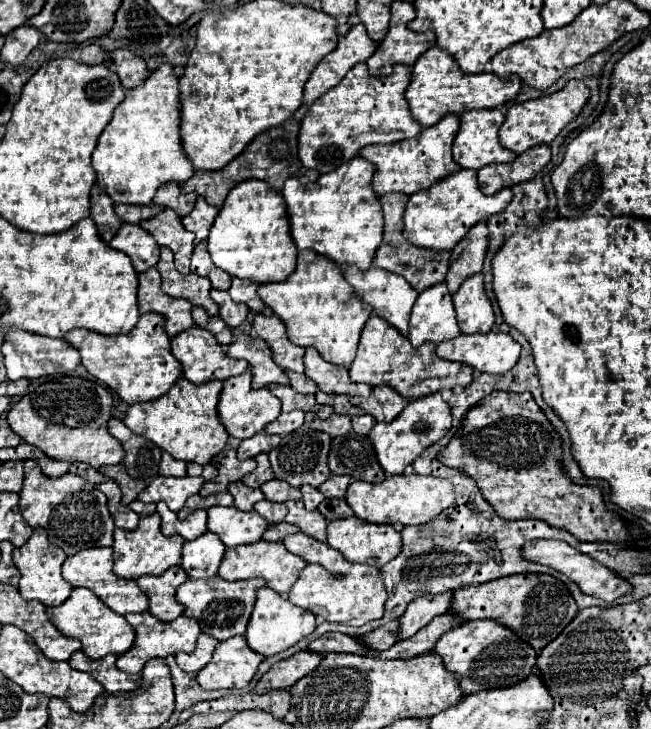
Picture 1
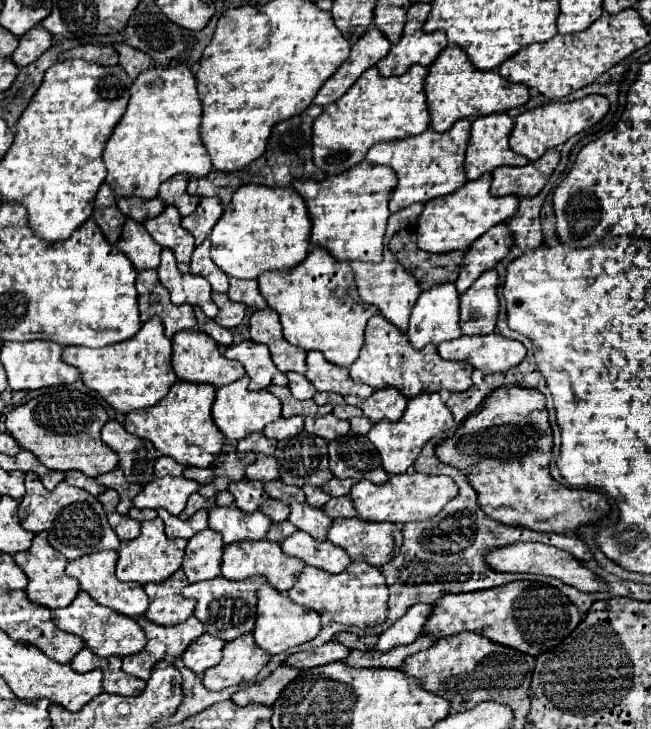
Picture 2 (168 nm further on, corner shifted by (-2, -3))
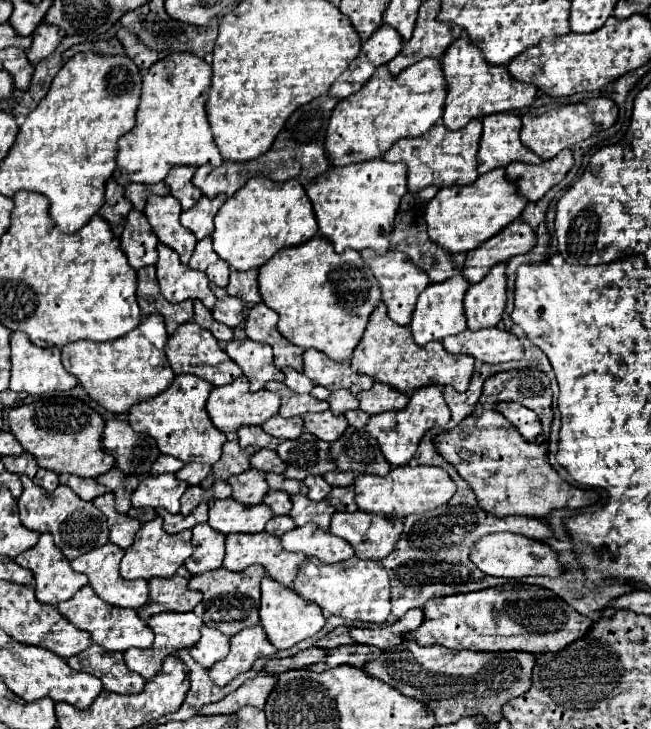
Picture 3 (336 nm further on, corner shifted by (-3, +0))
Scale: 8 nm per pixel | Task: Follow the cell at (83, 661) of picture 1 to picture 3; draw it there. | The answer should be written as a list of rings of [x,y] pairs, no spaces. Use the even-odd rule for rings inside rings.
[[[90,645],[66,661],[76,671],[96,675],[104,683],[104,689],[112,693],[140,693],[146,683],[144,677],[126,667],[122,653],[110,653],[100,645]]]

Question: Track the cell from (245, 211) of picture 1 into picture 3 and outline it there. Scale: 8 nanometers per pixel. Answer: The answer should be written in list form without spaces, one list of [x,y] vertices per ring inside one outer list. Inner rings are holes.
[[[268,177],[250,179],[242,191],[234,193],[234,197],[228,197],[218,209],[214,225],[214,251],[230,265],[230,269],[238,271],[258,269],[276,251],[300,245],[318,233],[312,203],[296,179],[284,183],[276,183]]]

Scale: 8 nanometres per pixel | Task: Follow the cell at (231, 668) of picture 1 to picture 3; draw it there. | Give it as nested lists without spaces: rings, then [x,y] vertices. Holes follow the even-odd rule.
[[[262,625],[248,627],[230,639],[230,653],[210,667],[210,679],[228,685],[236,675],[248,671],[258,657],[272,657],[276,647],[268,641]]]

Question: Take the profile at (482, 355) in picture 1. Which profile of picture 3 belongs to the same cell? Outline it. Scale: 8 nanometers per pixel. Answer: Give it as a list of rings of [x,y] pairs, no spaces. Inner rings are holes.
[[[492,327],[480,331],[462,331],[458,335],[450,335],[444,341],[446,351],[450,353],[466,353],[482,363],[502,363],[512,359],[522,359],[524,347],[516,335],[510,331]]]

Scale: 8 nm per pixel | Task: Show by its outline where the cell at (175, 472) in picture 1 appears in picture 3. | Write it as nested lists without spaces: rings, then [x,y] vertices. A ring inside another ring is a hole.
[[[160,455],[154,465],[152,465],[152,475],[162,475],[162,473],[176,473],[178,469],[182,469],[184,463],[170,457],[170,455]]]

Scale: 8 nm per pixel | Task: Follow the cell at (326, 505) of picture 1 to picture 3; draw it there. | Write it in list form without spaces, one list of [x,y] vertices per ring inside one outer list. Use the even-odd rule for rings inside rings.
[[[332,487],[326,501],[330,501],[330,505],[336,511],[356,511],[358,509],[356,501],[354,501],[354,489],[352,487]]]

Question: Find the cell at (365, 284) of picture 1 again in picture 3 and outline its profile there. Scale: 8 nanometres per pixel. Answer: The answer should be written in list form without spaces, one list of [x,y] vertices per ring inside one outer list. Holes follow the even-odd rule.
[[[362,249],[360,251],[364,263],[370,265],[370,269],[374,271],[374,277],[378,279],[380,287],[382,287],[382,301],[388,307],[388,315],[392,321],[400,323],[400,325],[410,325],[414,307],[416,307],[416,299],[418,295],[424,291],[426,285],[430,285],[430,279],[426,275],[426,271],[422,271],[420,267],[416,267],[406,255],[402,255],[400,251],[388,251],[384,255],[378,255],[370,249]]]

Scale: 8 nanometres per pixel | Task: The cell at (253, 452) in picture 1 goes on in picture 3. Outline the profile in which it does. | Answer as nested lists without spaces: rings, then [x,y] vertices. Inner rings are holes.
[[[250,425],[250,427],[240,427],[238,429],[238,441],[240,441],[240,447],[246,449],[248,445],[252,445],[254,449],[276,449],[278,447],[278,439],[274,439],[272,435],[268,435],[262,427],[258,425]]]

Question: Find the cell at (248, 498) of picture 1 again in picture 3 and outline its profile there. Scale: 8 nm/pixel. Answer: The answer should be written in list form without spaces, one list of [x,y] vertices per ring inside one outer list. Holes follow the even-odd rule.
[[[248,469],[240,475],[232,475],[228,479],[232,487],[232,499],[244,503],[244,505],[258,505],[262,503],[262,497],[268,493],[268,483],[264,479],[264,471],[260,469]]]

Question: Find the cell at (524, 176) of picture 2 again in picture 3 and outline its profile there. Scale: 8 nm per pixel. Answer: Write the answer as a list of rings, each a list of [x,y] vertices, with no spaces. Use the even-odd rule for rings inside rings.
[[[566,149],[558,153],[554,159],[544,161],[540,165],[526,165],[526,163],[510,163],[506,167],[508,179],[518,183],[522,195],[528,201],[540,201],[554,185],[558,185],[566,173],[574,167],[572,151]]]

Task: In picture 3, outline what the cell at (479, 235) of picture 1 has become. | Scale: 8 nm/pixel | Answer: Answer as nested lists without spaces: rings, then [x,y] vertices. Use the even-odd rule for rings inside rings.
[[[516,219],[514,223],[510,223],[510,227],[494,235],[494,239],[488,239],[486,243],[482,243],[482,247],[466,253],[464,275],[470,283],[478,283],[494,265],[506,263],[514,255],[528,253],[534,245],[536,233],[532,231],[532,227],[526,227],[522,219]]]

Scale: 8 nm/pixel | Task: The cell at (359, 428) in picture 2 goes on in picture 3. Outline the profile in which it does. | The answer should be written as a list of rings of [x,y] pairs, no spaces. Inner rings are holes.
[[[346,411],[344,415],[346,415],[346,419],[348,419],[348,423],[352,427],[364,427],[368,423],[368,419],[370,419],[370,415],[364,413],[364,411]]]

